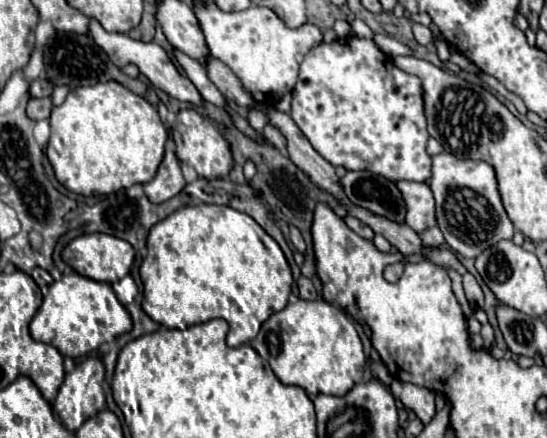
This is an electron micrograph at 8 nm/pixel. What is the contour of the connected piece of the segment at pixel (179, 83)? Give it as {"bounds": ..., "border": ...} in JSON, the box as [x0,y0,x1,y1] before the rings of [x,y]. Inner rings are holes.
{"bounds":[90,19,204,107],"border":[[[90,19],[90,35],[92,35],[92,39],[108,53],[108,57],[114,61],[114,65],[124,67],[124,65],[128,65],[128,63],[134,63],[134,65],[138,65],[140,73],[144,73],[154,87],[162,89],[162,91],[168,93],[170,97],[174,97],[174,99],[178,99],[178,101],[186,101],[186,103],[198,105],[198,107],[204,105],[204,99],[202,99],[202,95],[198,93],[198,89],[192,85],[192,81],[190,81],[188,77],[184,77],[184,75],[178,73],[176,65],[172,63],[172,59],[168,57],[168,53],[166,53],[160,45],[130,39],[126,33],[108,33],[96,19]]]}

